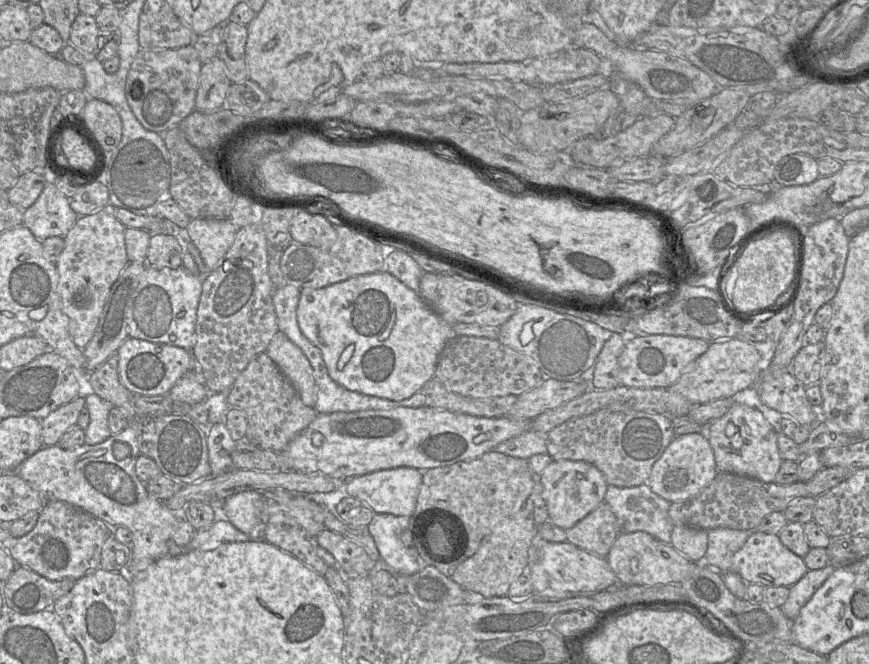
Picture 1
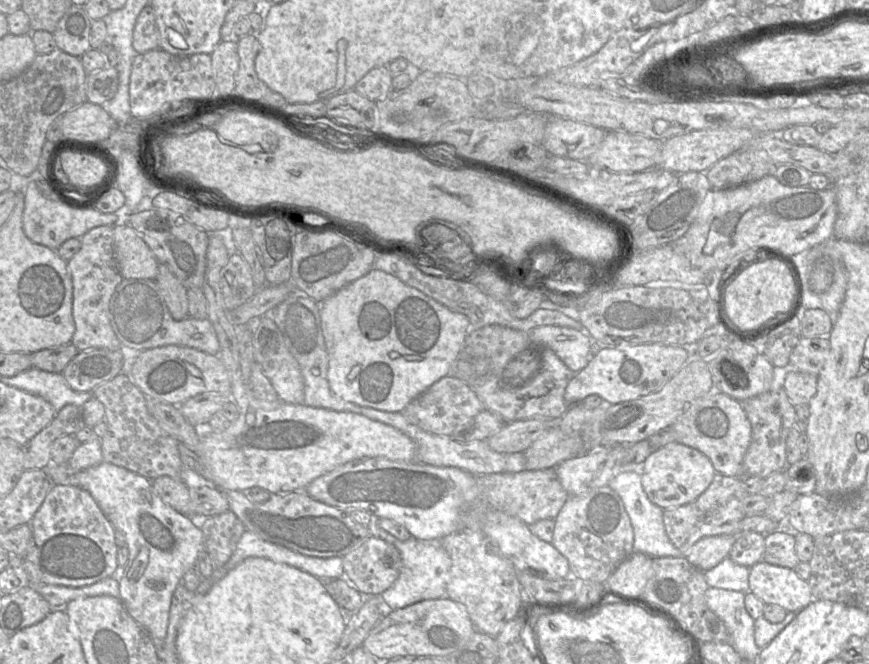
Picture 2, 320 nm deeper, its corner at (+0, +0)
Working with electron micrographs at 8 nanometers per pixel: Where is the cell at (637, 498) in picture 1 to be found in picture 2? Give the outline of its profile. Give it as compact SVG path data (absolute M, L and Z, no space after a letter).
M634 471L616 473L608 486L621 498L630 518L634 533L634 551L646 554L652 558L681 557L683 554L669 539L663 522L664 510L652 503L647 497L641 482L641 475Z

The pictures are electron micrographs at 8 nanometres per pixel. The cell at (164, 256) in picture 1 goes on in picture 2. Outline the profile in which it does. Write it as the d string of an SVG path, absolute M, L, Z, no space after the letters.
M158 264L155 278L171 316L183 320L189 316L187 288L178 280L165 264Z

